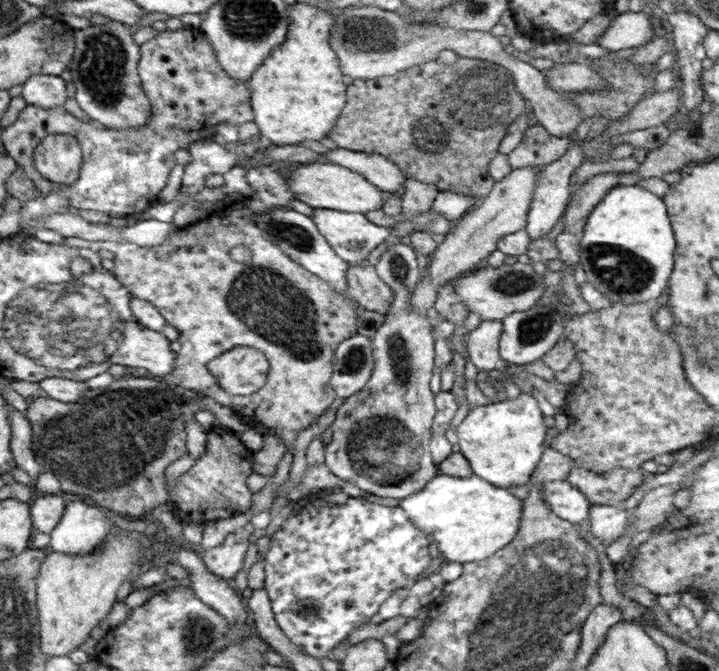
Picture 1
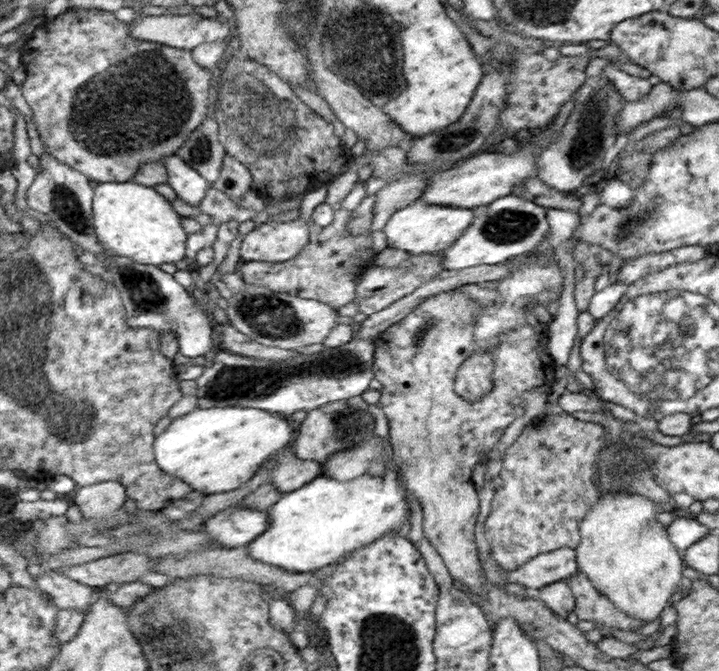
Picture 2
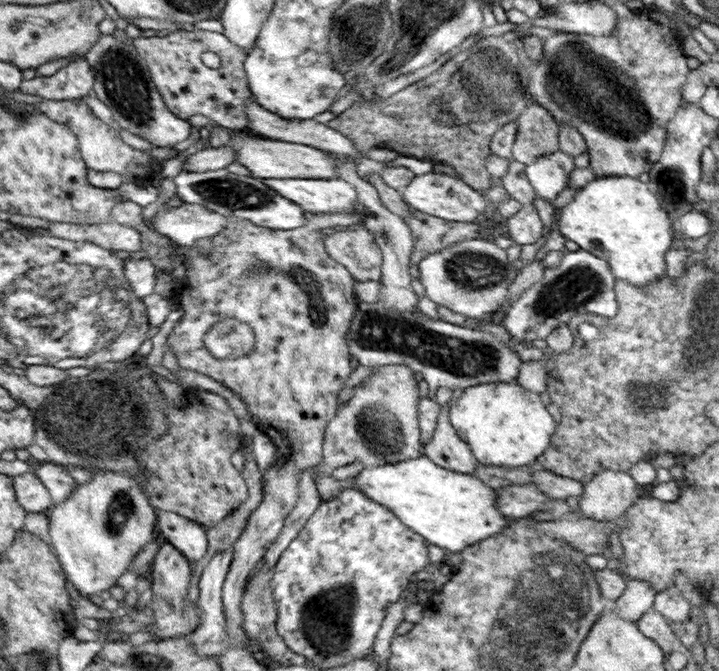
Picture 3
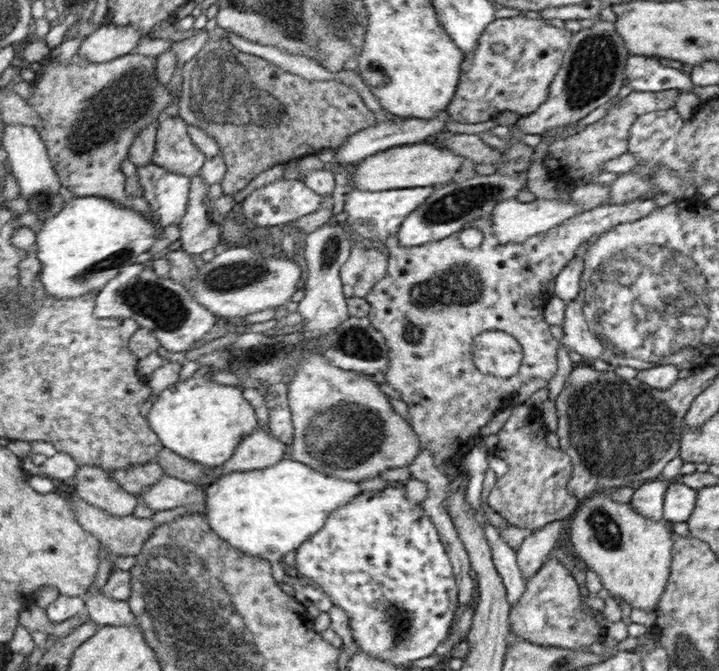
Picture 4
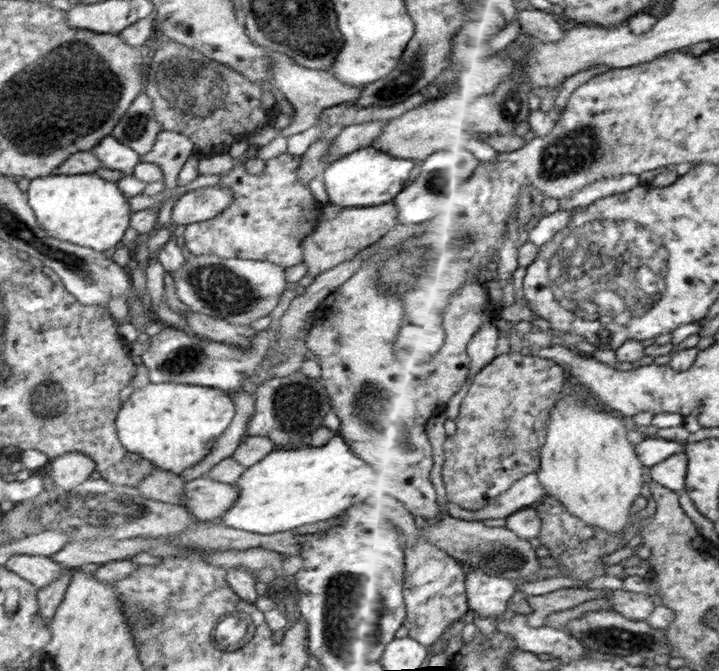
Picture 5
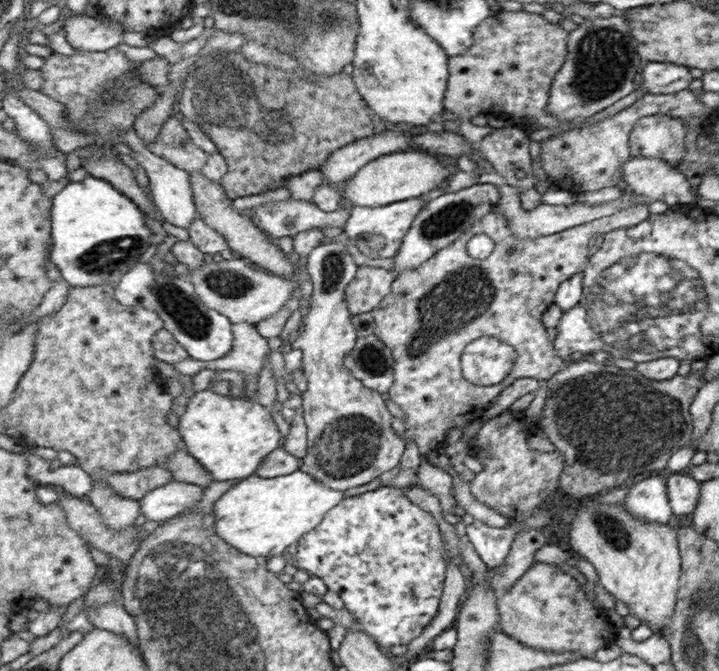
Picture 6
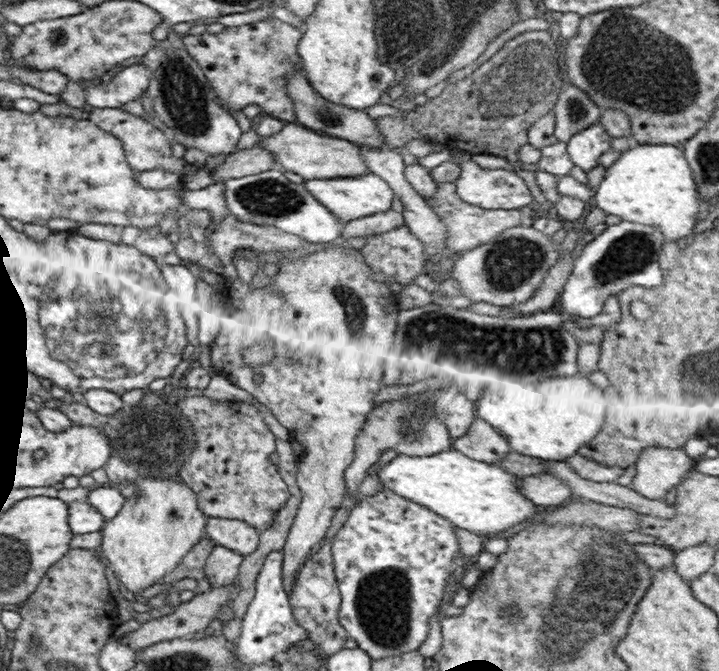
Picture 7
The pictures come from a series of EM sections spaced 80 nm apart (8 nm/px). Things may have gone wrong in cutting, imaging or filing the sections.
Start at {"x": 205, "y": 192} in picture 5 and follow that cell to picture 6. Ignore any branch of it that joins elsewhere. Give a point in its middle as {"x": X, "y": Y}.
{"x": 282, "y": 220}

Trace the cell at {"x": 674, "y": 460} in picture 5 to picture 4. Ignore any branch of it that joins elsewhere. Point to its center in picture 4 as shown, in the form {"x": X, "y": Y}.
{"x": 680, "y": 501}

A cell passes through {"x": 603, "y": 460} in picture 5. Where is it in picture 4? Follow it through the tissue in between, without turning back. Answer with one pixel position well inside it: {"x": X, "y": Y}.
{"x": 632, "y": 557}

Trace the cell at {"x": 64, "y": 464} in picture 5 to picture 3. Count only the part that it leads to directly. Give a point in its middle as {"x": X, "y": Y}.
{"x": 605, "y": 496}

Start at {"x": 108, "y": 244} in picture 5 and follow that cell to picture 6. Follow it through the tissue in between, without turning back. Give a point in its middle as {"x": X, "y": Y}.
{"x": 100, "y": 231}

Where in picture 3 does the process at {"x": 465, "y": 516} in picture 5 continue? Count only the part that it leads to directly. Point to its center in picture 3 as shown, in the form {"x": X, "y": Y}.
{"x": 190, "y": 538}

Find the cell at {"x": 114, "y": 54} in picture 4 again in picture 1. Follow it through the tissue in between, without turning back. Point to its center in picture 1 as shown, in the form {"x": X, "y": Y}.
{"x": 629, "y": 30}

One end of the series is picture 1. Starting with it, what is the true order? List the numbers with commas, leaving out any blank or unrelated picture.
1, 6, 4, 3, 7, 2, 5

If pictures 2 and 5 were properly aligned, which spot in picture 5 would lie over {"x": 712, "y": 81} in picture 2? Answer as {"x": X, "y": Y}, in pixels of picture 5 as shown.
{"x": 637, "y": 22}

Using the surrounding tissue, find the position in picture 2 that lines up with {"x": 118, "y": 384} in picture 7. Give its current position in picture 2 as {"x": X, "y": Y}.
{"x": 656, "y": 405}

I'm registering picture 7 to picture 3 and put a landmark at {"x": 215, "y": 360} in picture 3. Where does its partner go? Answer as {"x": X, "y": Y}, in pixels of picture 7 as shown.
{"x": 248, "y": 374}

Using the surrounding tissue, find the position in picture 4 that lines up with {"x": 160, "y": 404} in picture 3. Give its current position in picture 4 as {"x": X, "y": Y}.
{"x": 564, "y": 415}

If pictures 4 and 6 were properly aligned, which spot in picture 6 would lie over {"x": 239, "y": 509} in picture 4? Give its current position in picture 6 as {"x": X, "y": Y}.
{"x": 251, "y": 513}

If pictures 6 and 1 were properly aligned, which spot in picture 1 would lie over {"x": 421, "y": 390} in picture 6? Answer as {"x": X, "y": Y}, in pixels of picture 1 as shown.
{"x": 308, "y": 396}

